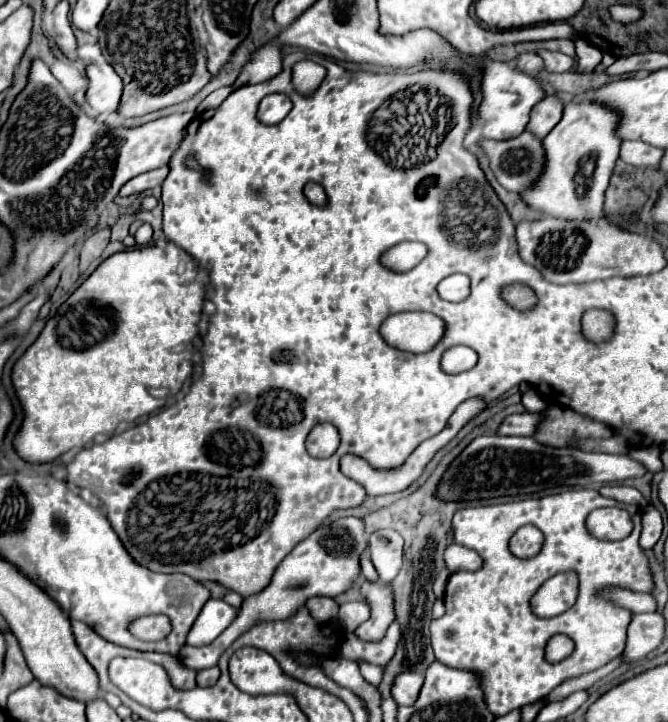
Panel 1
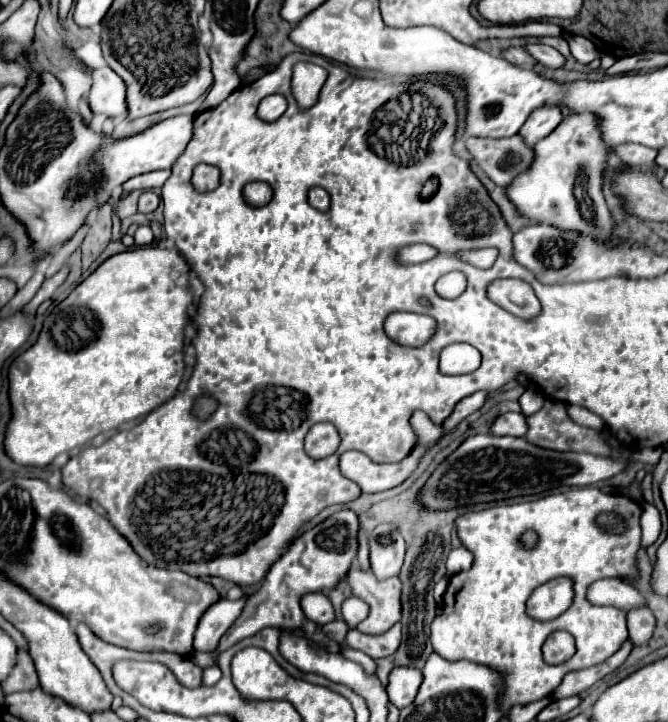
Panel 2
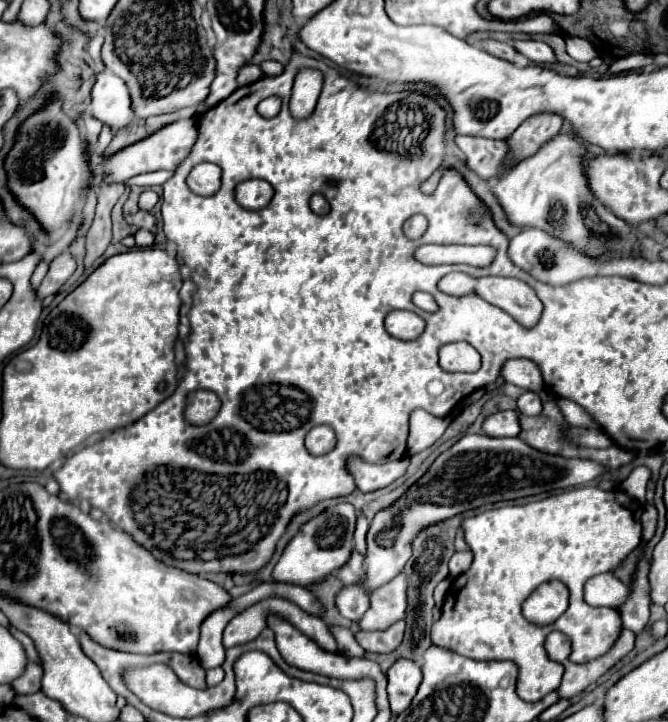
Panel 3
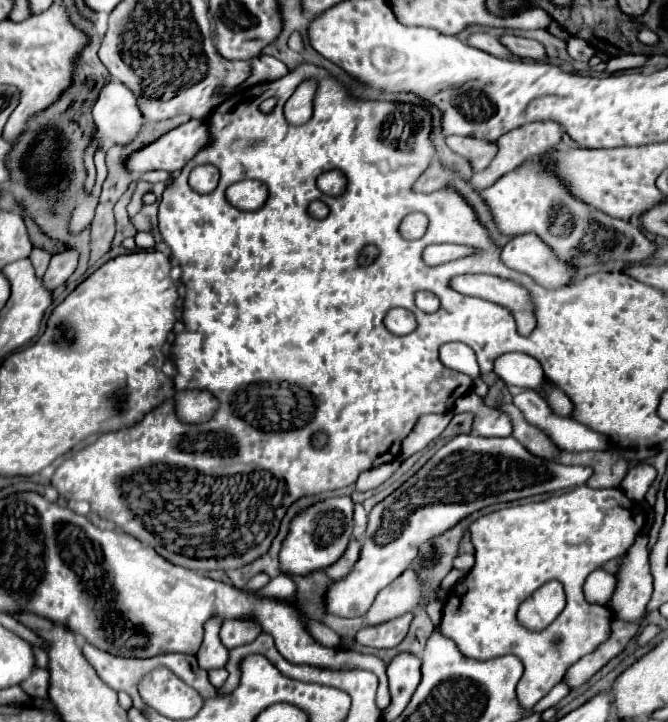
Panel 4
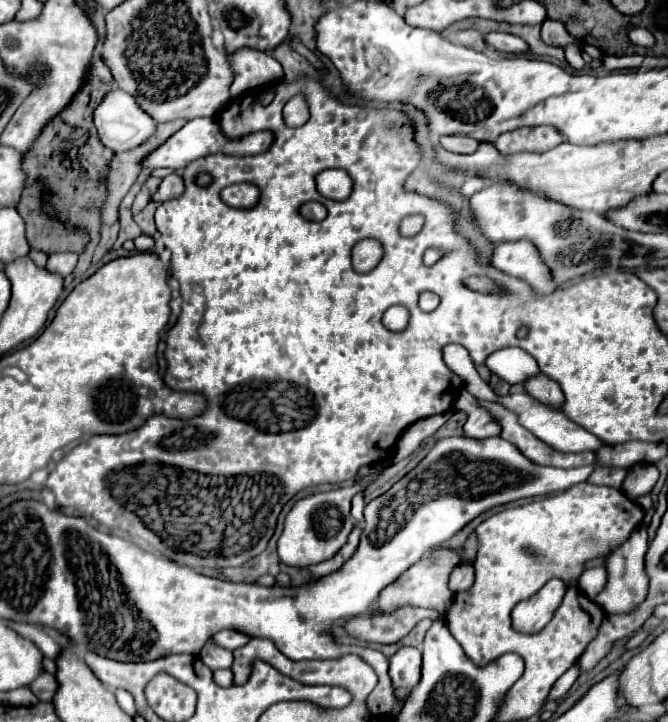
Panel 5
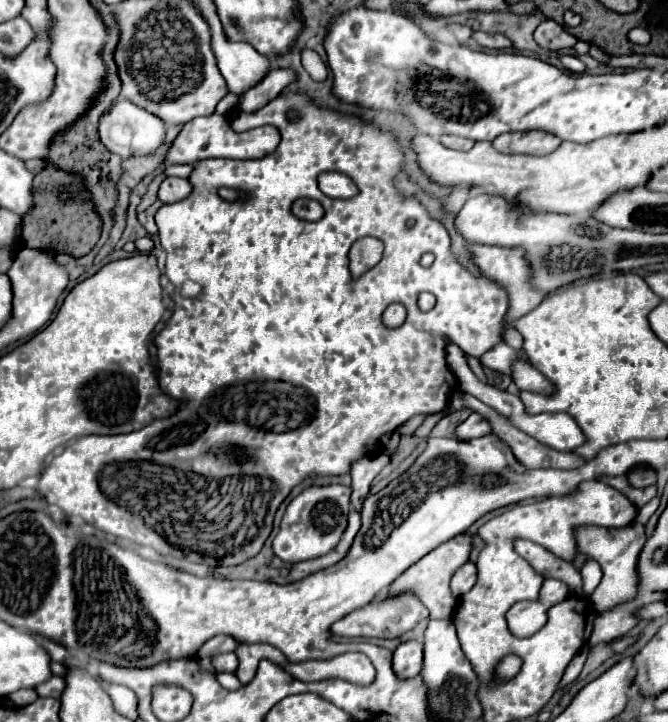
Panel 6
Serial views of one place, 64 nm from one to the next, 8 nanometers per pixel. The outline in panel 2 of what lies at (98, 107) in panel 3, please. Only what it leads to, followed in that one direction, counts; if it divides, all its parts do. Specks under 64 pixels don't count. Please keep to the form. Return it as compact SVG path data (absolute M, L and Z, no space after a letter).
M108 66L92 70L92 88L88 94L88 104L92 112L106 116L126 114L126 86L118 74Z

